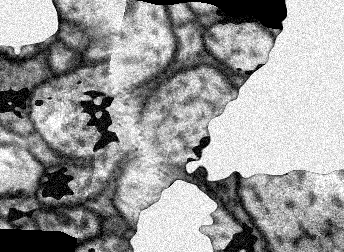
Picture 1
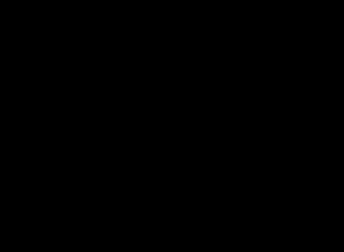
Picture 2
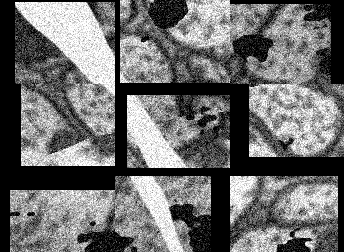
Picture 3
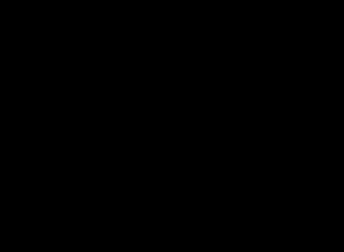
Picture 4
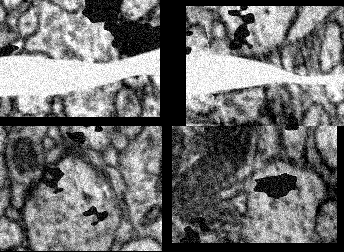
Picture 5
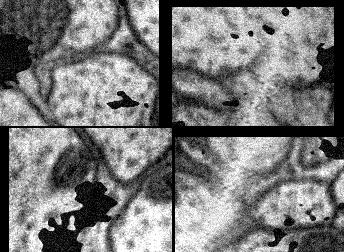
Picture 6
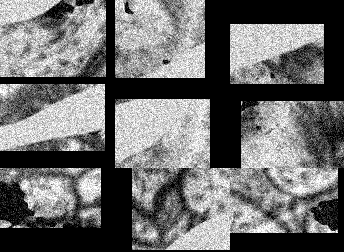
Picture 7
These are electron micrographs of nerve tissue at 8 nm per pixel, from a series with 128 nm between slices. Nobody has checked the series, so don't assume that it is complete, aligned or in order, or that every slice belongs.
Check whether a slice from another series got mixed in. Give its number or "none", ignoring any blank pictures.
5

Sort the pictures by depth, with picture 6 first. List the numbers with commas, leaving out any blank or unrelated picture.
6, 3, 7, 1

